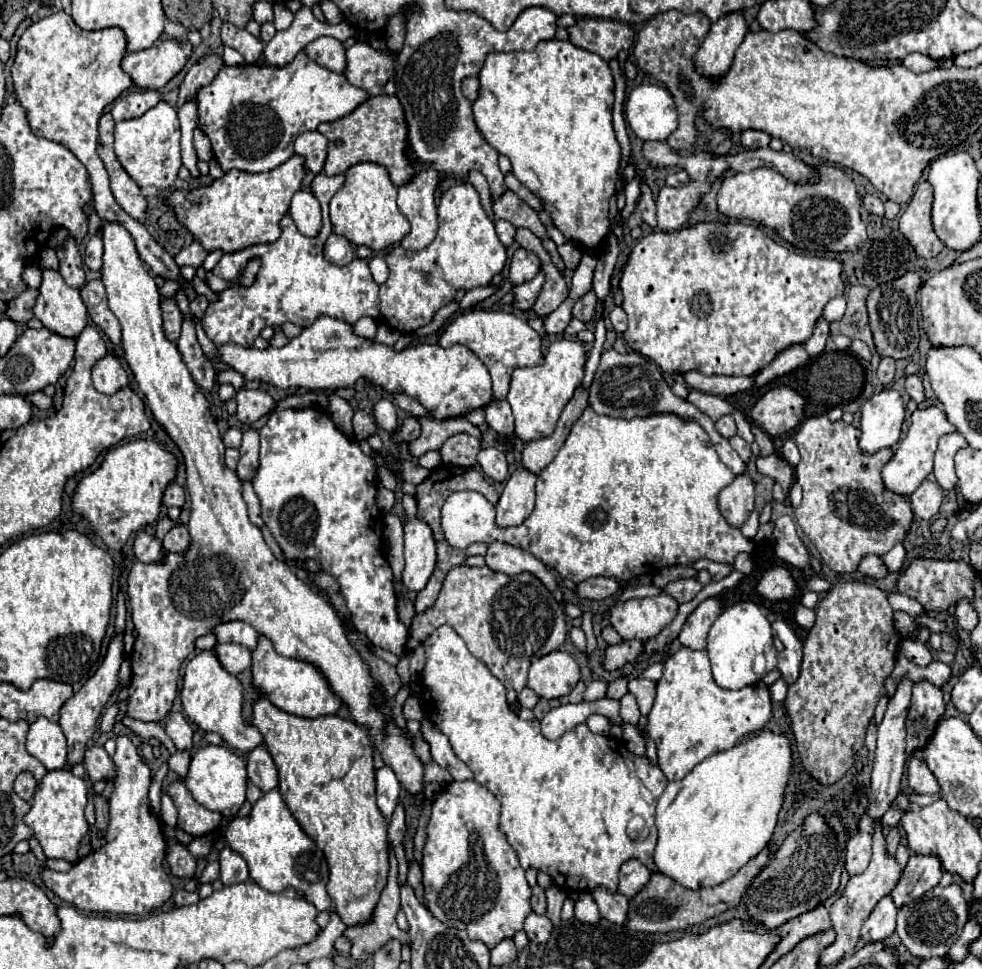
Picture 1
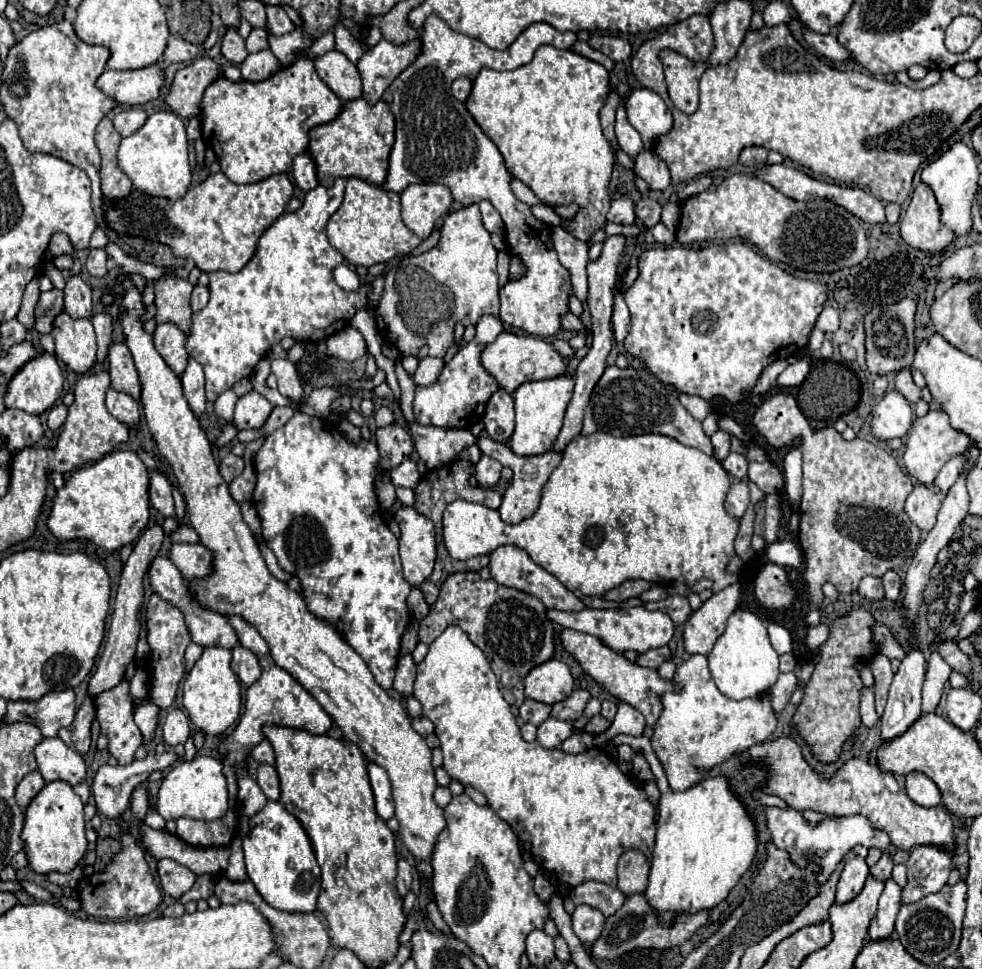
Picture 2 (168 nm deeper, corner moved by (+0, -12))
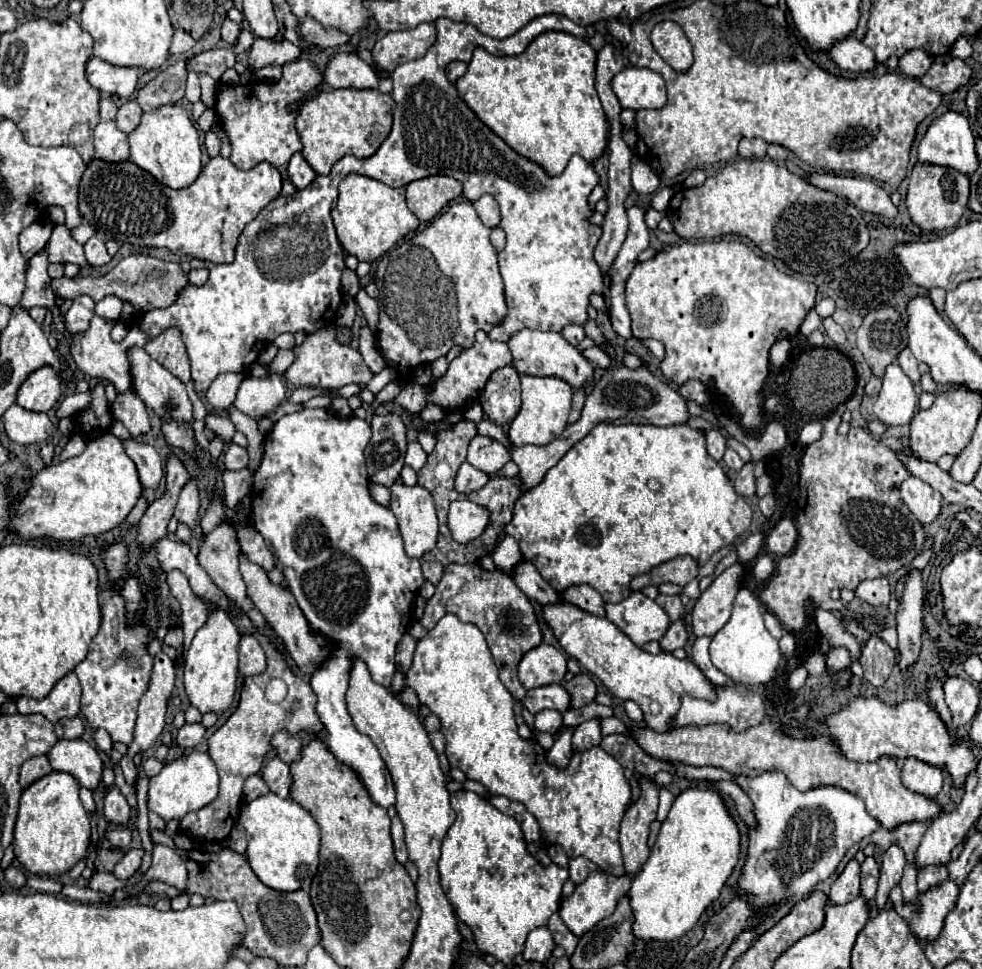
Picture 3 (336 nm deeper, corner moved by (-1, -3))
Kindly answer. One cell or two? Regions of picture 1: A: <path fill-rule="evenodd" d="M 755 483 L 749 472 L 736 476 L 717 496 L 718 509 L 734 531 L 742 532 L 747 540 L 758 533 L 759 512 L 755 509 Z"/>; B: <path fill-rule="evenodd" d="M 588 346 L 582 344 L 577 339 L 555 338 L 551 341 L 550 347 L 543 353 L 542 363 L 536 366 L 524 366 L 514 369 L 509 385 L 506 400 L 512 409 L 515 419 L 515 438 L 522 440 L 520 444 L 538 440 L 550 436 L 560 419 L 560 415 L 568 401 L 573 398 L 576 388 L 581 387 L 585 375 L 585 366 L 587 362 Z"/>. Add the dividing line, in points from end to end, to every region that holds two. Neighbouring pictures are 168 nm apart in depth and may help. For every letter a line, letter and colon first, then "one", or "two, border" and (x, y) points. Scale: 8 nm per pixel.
A: two, border (755, 509), (745, 520), (736, 530)
B: one

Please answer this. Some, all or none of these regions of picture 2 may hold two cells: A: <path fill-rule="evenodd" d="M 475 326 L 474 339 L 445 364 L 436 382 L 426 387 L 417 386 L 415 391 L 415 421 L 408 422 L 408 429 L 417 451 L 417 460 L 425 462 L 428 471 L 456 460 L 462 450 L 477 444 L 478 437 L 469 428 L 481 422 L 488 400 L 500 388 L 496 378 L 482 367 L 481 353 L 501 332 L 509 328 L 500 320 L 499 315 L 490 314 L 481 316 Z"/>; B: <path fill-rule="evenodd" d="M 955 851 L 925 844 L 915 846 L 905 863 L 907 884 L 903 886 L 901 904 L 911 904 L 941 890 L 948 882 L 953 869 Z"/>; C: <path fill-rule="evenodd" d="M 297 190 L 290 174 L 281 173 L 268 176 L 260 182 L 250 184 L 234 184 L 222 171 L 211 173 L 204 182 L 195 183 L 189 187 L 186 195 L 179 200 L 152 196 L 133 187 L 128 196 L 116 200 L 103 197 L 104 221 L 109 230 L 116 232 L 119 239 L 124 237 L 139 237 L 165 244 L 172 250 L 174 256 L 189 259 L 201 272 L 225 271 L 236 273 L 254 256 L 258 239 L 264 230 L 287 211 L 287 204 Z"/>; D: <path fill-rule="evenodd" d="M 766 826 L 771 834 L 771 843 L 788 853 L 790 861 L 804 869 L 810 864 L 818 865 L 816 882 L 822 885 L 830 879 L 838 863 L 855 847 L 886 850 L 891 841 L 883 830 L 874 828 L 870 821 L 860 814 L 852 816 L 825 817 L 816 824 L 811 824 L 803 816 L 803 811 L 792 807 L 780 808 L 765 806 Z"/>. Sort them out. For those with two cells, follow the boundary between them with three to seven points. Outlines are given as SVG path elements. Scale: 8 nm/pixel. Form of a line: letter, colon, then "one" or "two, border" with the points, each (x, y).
A: two, border (414, 421), (426, 425), (468, 429)
B: one
C: one
D: one

